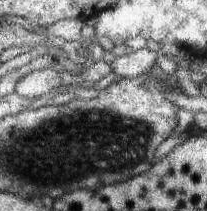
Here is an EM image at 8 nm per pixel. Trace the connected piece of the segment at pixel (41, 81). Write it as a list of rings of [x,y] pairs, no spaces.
[[[46,68],[25,75],[16,84],[16,93],[26,99],[33,100],[62,86],[63,79],[61,78],[61,73],[54,69]]]

